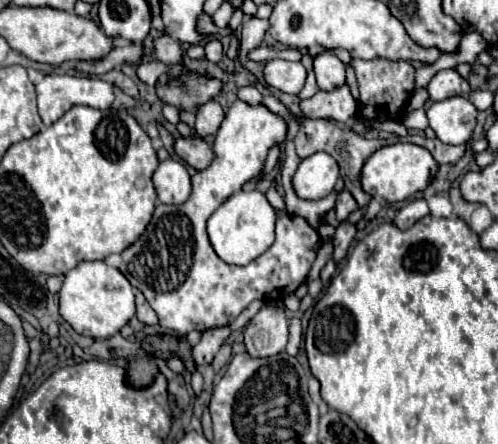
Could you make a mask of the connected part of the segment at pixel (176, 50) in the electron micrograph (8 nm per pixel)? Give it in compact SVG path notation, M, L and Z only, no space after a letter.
M161 35L159 39L155 39L155 45L153 45L153 53L155 53L155 59L171 65L175 61L179 61L183 57L183 51L181 51L181 43L171 39L169 35Z

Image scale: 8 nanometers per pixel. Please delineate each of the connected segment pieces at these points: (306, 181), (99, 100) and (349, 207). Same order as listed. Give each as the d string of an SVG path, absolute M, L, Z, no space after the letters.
M313 153L311 157L303 159L295 177L293 187L301 199L319 201L327 197L339 179L339 165L327 153Z
M45 75L37 83L37 105L45 125L57 121L71 105L89 105L109 109L113 103L113 85L99 77L83 75Z
M341 191L339 197L337 197L337 207L335 207L335 211L337 211L337 221L345 221L345 219L349 217L349 213L353 213L355 209L357 209L357 203L355 203L355 199L351 197L351 193Z

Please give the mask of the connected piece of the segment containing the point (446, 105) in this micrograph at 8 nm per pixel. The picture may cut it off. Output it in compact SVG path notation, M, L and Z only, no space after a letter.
M451 97L433 103L427 111L427 119L439 141L447 145L463 145L473 135L477 109L465 97Z

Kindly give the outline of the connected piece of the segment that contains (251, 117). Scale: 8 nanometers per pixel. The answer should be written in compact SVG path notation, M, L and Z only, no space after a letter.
M237 99L215 133L215 159L207 169L193 175L191 197L183 205L157 203L145 233L121 253L127 267L125 277L145 295L157 313L161 327L171 329L181 337L193 329L207 331L213 327L225 327L231 325L251 301L277 299L277 289L279 297L291 295L307 279L321 247L321 237L303 217L281 213L275 229L275 243L263 255L241 267L219 259L205 229L207 217L263 171L267 151L273 143L281 143L285 135L287 123L281 117L273 115L263 105L249 107Z

